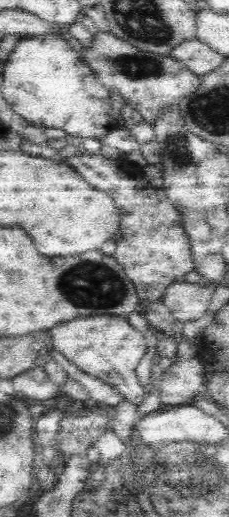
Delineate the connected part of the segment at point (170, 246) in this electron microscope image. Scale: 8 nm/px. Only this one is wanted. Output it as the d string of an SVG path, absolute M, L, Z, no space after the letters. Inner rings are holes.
M79 151L73 157L60 159L60 163L66 163L72 167L88 185L94 185L94 189L106 192L122 215L120 220L120 231L122 237L118 240L116 252L112 255L125 270L126 275L134 284L137 292L138 302L142 315L153 325L168 325L173 320L169 309L165 307L163 298L169 285L176 283L180 277L188 275L195 271L194 259L192 258L189 238L182 228L181 216L179 211L170 203L165 189L155 188L145 183L138 183L135 179L129 177L120 167L117 167L117 160L106 158L102 154L88 155Z

